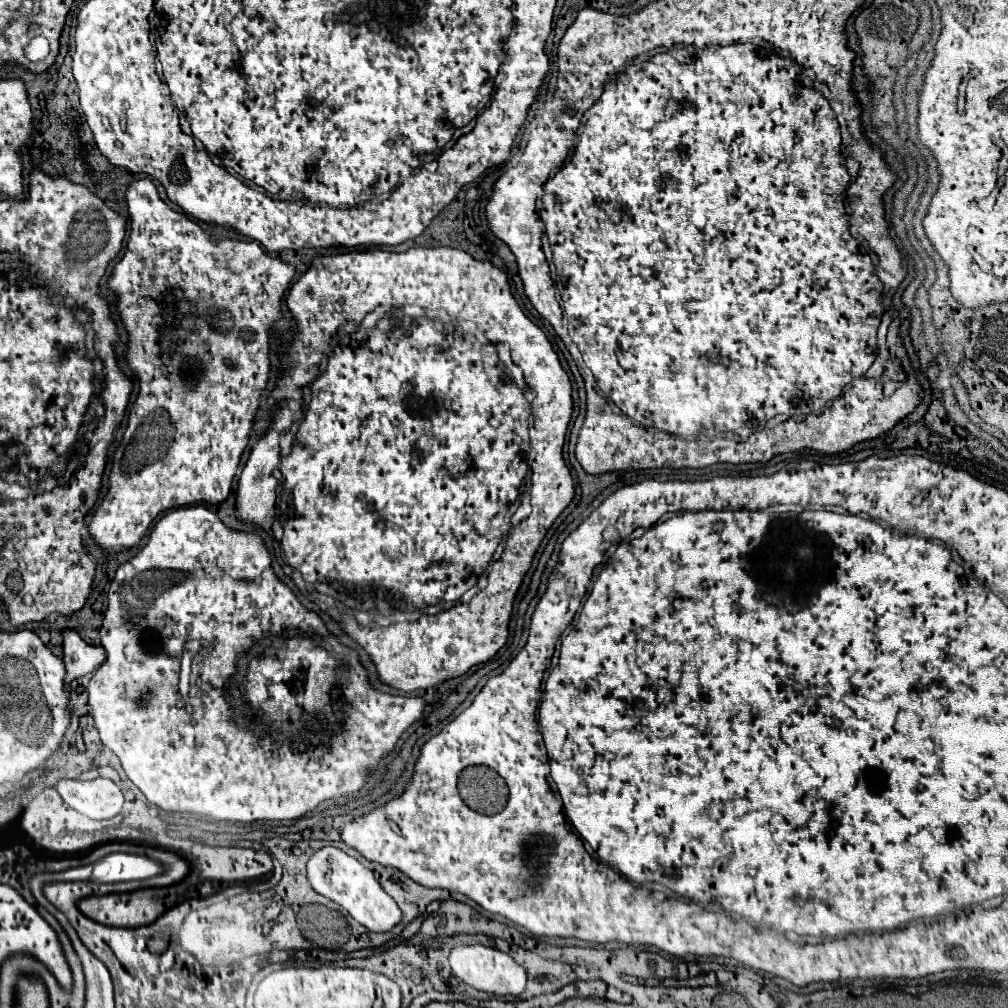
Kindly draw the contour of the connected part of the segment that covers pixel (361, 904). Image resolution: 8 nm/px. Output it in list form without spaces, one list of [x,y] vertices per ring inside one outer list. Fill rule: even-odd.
[[[332,845],[322,847],[320,851],[316,851],[310,857],[308,879],[314,887],[314,891],[318,891],[320,895],[342,905],[358,923],[362,923],[370,931],[376,931],[376,933],[390,931],[394,925],[398,925],[402,921],[402,911],[398,909],[396,901],[380,887],[374,873],[370,869],[366,869],[358,859],[346,855],[338,847],[332,847]]]

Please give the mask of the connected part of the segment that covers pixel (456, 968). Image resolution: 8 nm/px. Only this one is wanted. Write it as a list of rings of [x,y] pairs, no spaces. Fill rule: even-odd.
[[[458,945],[450,953],[450,965],[456,977],[478,991],[486,991],[492,995],[520,995],[526,987],[526,971],[518,965],[508,953],[498,951],[488,945]]]

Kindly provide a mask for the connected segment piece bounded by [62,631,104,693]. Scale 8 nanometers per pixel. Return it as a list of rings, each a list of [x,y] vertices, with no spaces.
[[[64,631],[64,657],[66,677],[64,677],[64,691],[70,693],[70,683],[82,675],[92,673],[104,661],[104,649],[86,645],[76,631]]]

